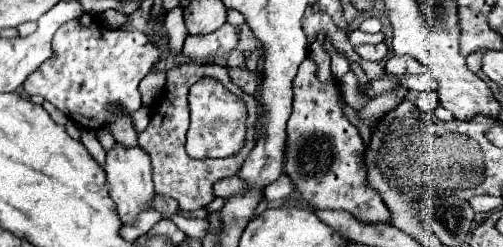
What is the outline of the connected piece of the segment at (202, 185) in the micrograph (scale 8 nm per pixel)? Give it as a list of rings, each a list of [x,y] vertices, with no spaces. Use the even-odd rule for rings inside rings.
[[[182,64],[176,66],[172,70],[168,70],[166,78],[166,88],[162,92],[160,104],[156,106],[150,124],[144,132],[138,134],[138,146],[144,148],[150,158],[152,158],[152,168],[154,168],[154,184],[156,184],[156,194],[166,194],[178,200],[180,210],[184,212],[192,212],[196,208],[204,208],[206,204],[210,204],[214,200],[214,182],[226,176],[234,176],[240,166],[244,164],[244,160],[248,158],[248,152],[252,150],[252,144],[256,140],[256,122],[260,116],[260,108],[258,108],[258,100],[254,96],[244,96],[244,104],[248,108],[248,120],[246,120],[246,140],[244,140],[244,150],[240,150],[234,156],[228,158],[202,158],[202,160],[194,160],[186,154],[186,130],[190,124],[190,108],[188,108],[188,92],[190,86],[196,84],[198,80],[212,76],[216,80],[220,80],[226,88],[232,88],[232,80],[228,78],[228,70],[224,66],[218,64]]]

